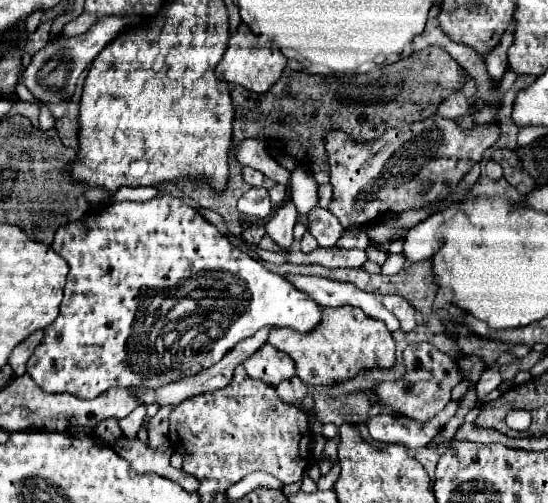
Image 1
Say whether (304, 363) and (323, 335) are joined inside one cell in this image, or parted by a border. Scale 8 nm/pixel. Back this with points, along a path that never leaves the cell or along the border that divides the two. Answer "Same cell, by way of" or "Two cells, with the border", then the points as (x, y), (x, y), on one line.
Same cell, by way of (312, 351)

